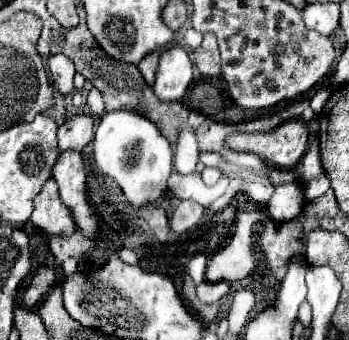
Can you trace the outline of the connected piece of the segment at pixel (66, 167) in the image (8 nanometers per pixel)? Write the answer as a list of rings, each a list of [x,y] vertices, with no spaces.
[[[65,150],[57,156],[53,166],[53,178],[59,184],[61,200],[73,210],[73,218],[77,228],[83,230],[91,240],[99,238],[97,218],[91,212],[91,206],[85,196],[85,164],[81,152]]]

